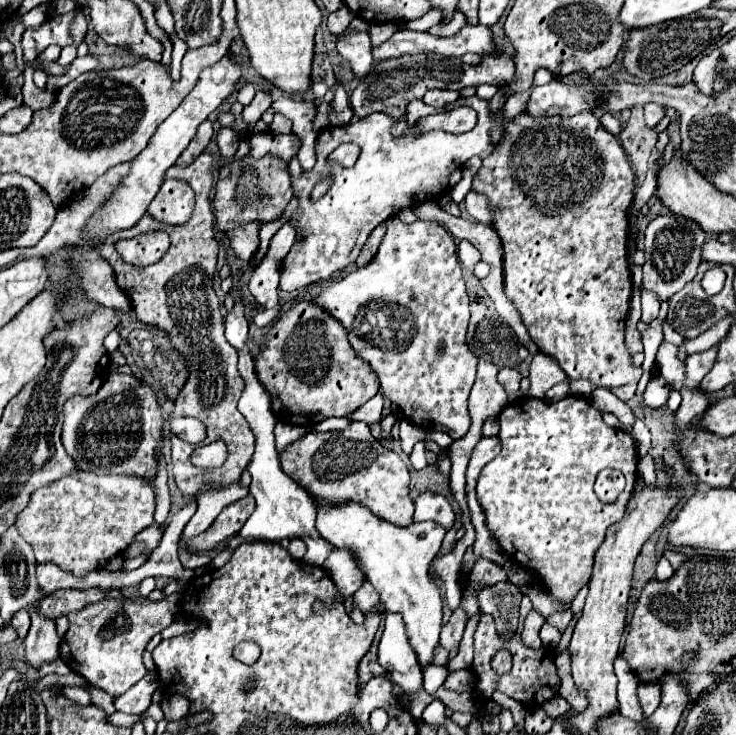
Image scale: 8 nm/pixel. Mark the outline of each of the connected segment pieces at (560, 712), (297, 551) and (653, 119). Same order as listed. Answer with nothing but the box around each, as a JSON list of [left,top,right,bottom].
[[543,697,571,719],[287,539,306,560],[643,103,665,127]]

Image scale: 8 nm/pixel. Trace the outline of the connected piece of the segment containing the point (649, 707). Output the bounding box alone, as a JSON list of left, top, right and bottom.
[637,683,661,717]

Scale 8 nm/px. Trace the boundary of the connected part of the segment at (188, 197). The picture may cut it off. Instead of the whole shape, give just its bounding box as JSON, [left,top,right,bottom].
[149,179,193,225]

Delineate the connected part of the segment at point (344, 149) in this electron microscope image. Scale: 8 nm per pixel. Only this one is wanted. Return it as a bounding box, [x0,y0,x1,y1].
[329,143,361,167]

